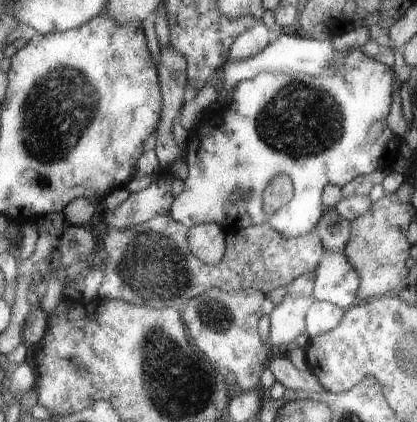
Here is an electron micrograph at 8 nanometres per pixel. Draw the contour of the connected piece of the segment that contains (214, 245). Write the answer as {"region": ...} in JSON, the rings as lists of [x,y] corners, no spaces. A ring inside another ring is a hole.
{"region":[[[216,222],[189,228],[189,248],[205,264],[217,264],[226,253],[227,231]]]}

